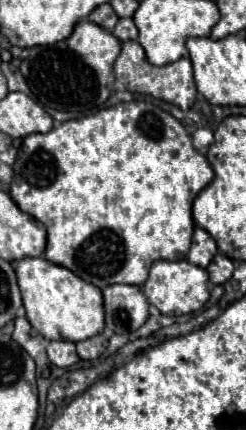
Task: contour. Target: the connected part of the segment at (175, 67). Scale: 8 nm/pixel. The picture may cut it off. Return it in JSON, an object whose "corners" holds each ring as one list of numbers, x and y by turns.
{"corners":[[129,40,129,42,123,42,123,50,121,50,119,58,115,60,113,70,115,70,117,82,121,82,133,94,149,94,153,98,171,102,171,104,179,106,181,110,191,108,191,104,195,102,197,88,195,88,195,82,193,82,193,68,191,68,189,58,181,58,181,60,165,64,165,66,153,66,153,64,149,64,141,44]]}

